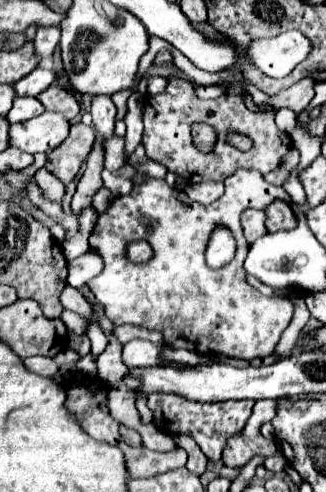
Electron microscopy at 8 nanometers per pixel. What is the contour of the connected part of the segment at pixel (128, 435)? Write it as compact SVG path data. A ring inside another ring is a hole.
M121 425L121 439L131 445L131 447L143 447L143 441L141 441L141 435L135 431L135 429L129 429L125 425Z

